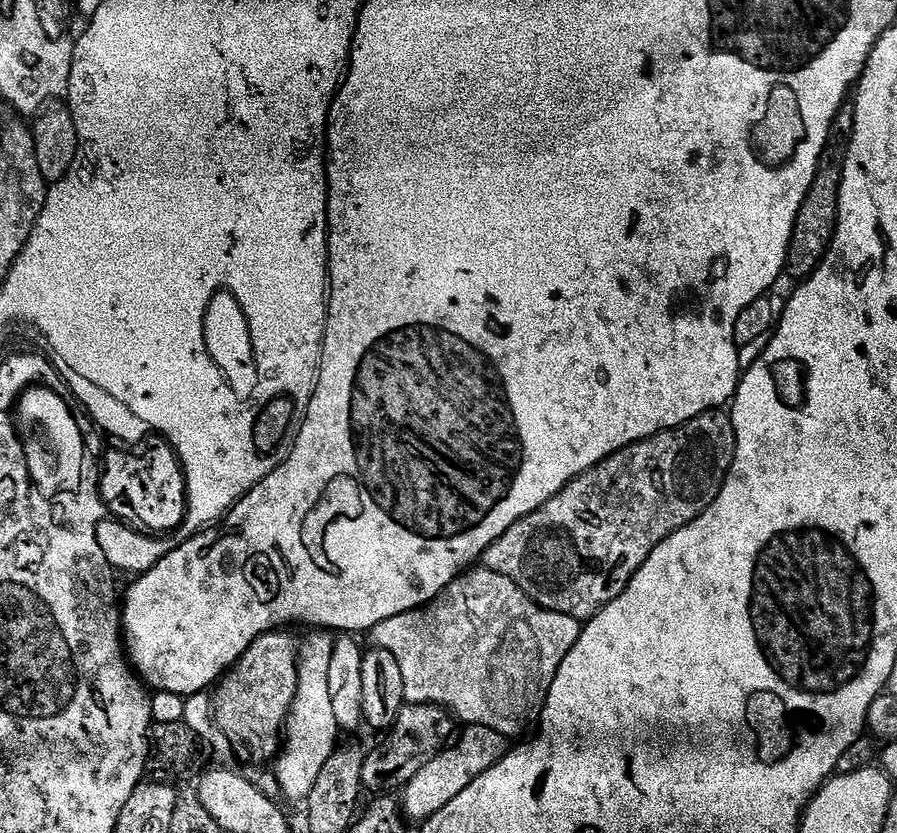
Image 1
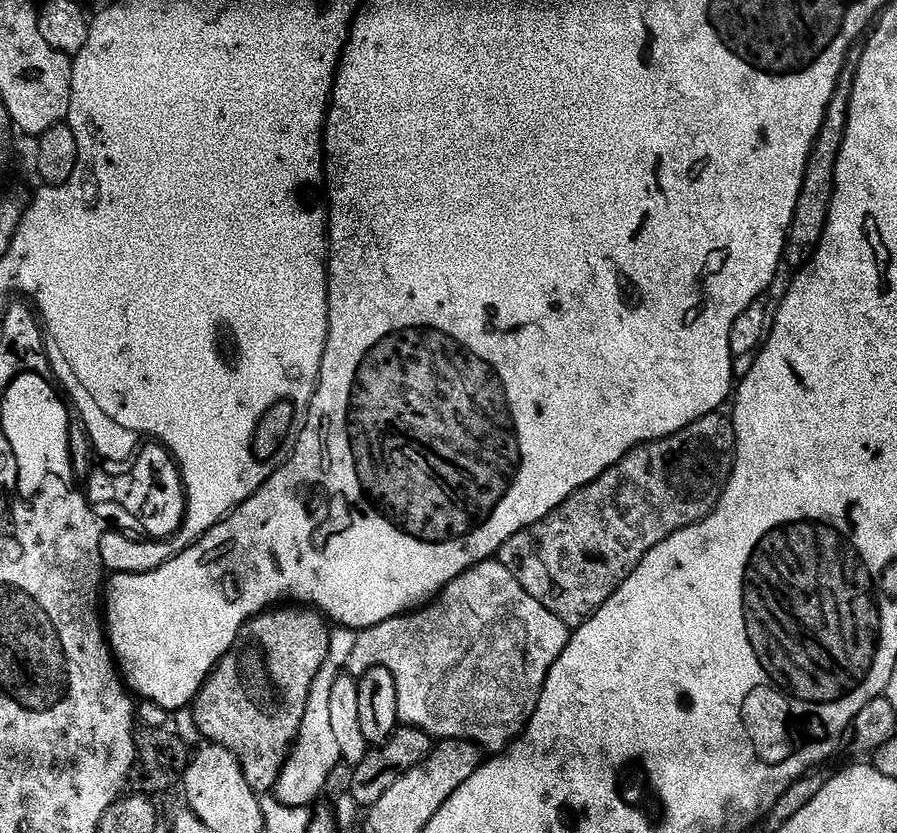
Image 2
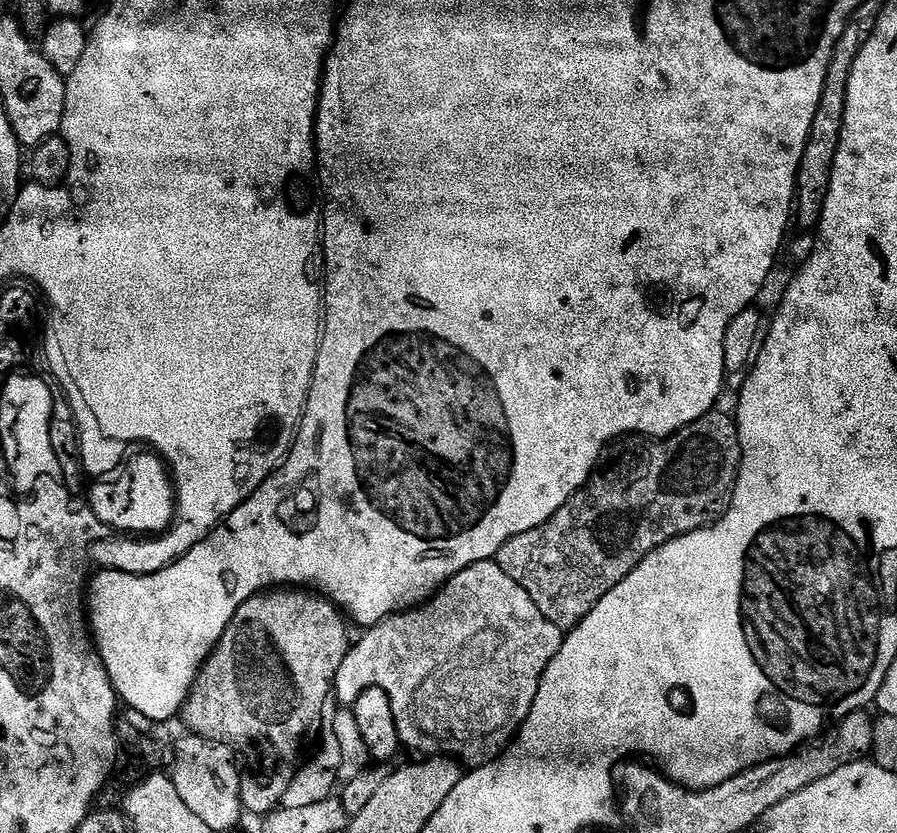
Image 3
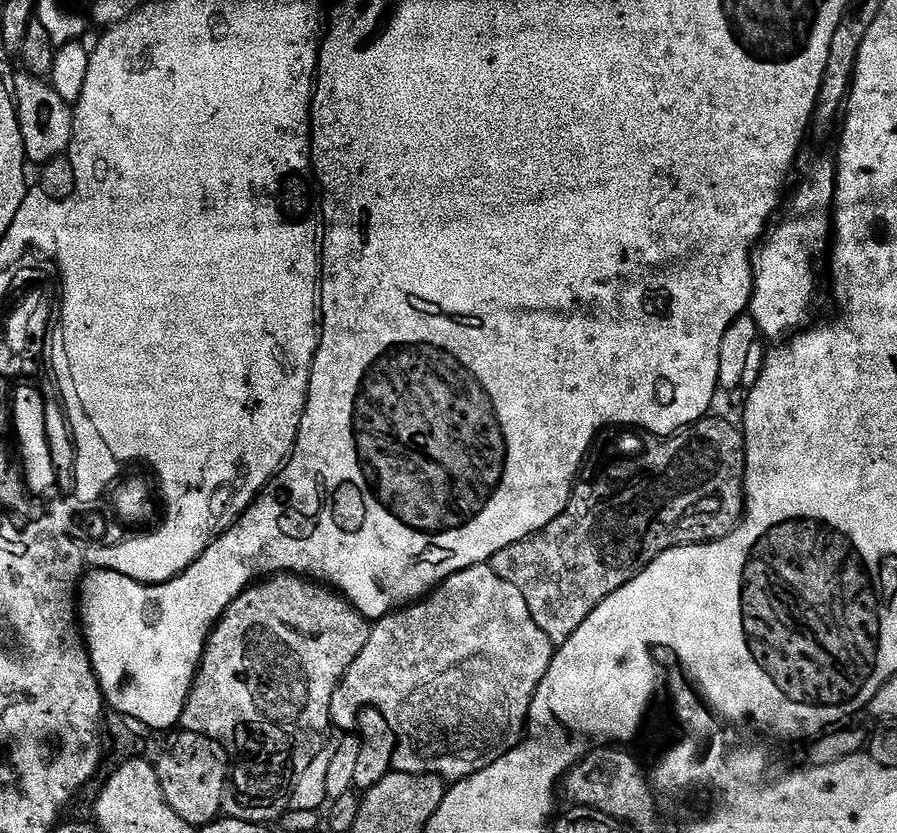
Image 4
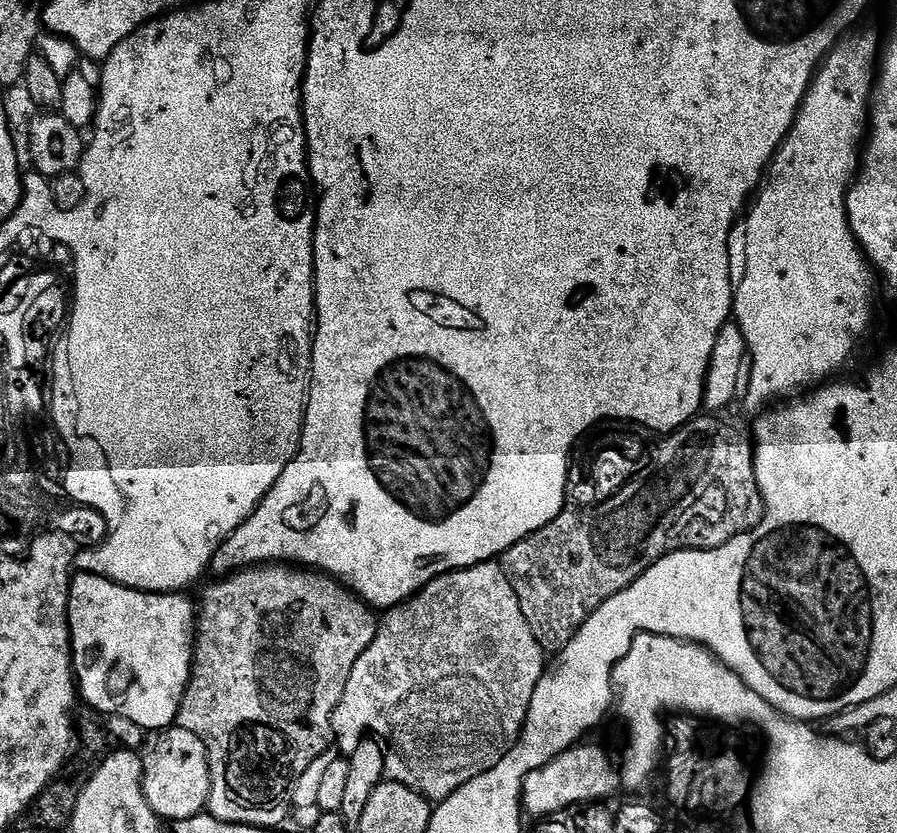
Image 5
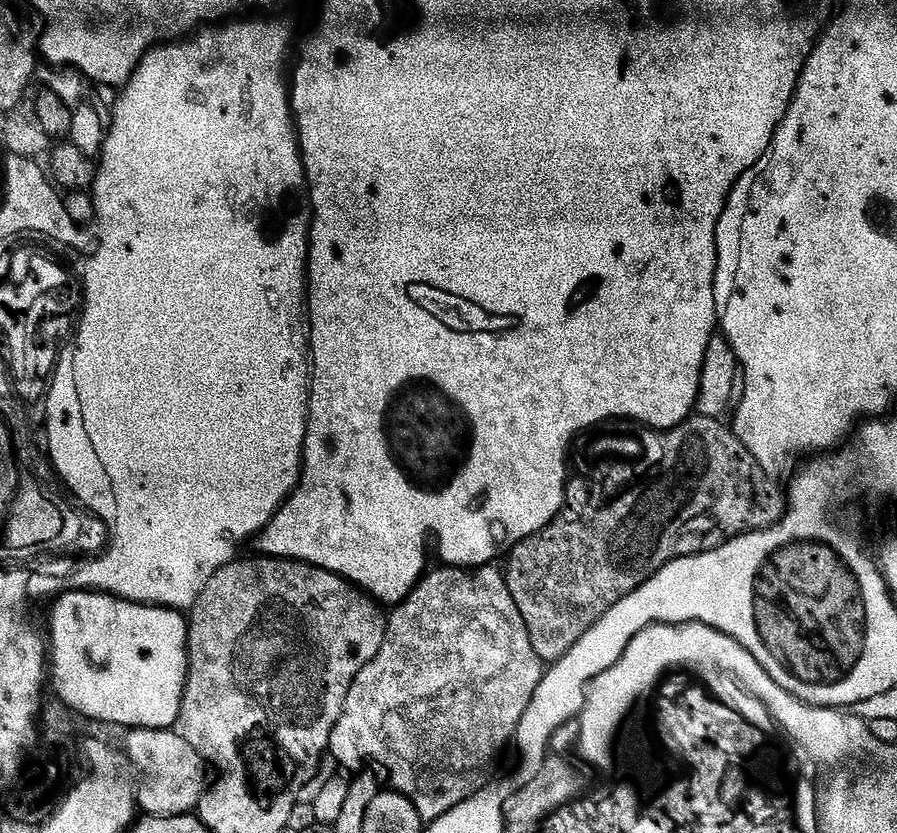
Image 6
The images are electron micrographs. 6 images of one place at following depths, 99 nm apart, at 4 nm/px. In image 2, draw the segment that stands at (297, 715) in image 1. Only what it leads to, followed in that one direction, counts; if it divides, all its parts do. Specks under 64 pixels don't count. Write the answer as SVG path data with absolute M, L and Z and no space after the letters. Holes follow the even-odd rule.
M336 626L331 629L330 650L326 654L326 662L322 662L322 670L318 670L318 678L314 678L314 686L310 690L306 714L302 718L294 751L284 763L274 789L274 796L286 806L307 808L315 805L315 800L323 794L332 771L338 766L341 767L338 742L334 739L334 725L330 722L330 693L334 691L334 682L338 682L338 678L348 667L350 654L354 654L357 635L355 628Z

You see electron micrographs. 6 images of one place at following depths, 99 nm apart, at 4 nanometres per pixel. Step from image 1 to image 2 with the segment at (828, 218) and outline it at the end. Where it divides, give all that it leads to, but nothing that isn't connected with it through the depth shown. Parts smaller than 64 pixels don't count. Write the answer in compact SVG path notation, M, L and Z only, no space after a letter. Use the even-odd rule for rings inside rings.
M853 50L844 61L842 74L838 74L838 82L834 94L830 98L830 106L826 106L826 114L822 118L822 126L816 135L814 146L810 150L810 158L806 162L806 170L802 178L802 190L798 194L798 206L794 206L794 218L790 222L788 241L784 247L783 263L799 270L807 264L808 259L816 253L822 234L828 221L828 204L836 189L836 167L838 154L842 150L842 142L846 138L846 126L850 114L852 91L856 81L856 71L860 65L860 52Z

